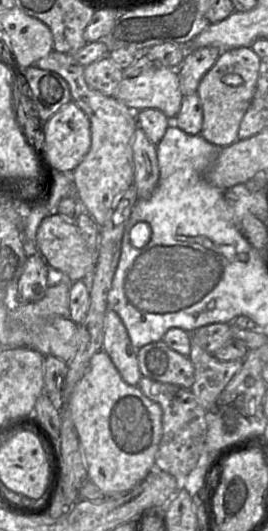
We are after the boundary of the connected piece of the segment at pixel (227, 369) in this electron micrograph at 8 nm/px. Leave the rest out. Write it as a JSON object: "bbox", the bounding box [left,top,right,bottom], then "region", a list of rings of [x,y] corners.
{"bbox":[189,337,242,409],"region":[[[191,337],[189,359],[194,367],[194,382],[190,391],[199,404],[210,409],[220,393],[241,368],[242,360],[220,361],[213,354],[204,351]]]}

